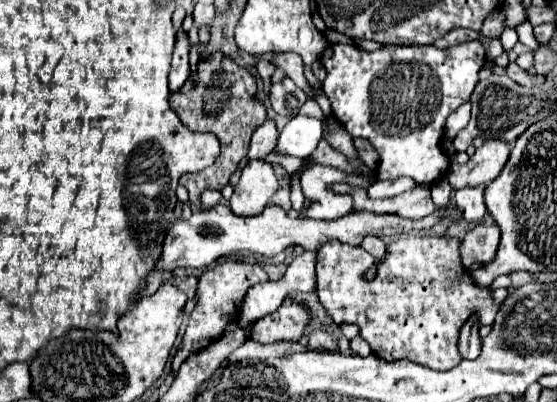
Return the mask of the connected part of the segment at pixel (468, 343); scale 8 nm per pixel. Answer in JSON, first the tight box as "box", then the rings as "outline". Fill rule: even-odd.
{"box":[458,318,482,358],"outline":[[[470,318],[462,330],[460,330],[460,342],[458,342],[458,348],[460,348],[460,354],[466,356],[466,358],[474,358],[480,354],[482,350],[482,338],[478,334],[478,318]]]}

